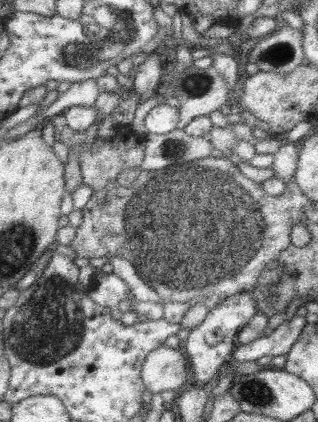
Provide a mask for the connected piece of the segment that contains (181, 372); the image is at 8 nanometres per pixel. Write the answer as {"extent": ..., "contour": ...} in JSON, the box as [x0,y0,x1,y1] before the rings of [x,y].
{"extent":[142,345,191,393],"contour":[[[165,345],[152,350],[142,366],[142,379],[152,393],[165,390],[180,393],[191,384],[191,366],[184,350]]]}

